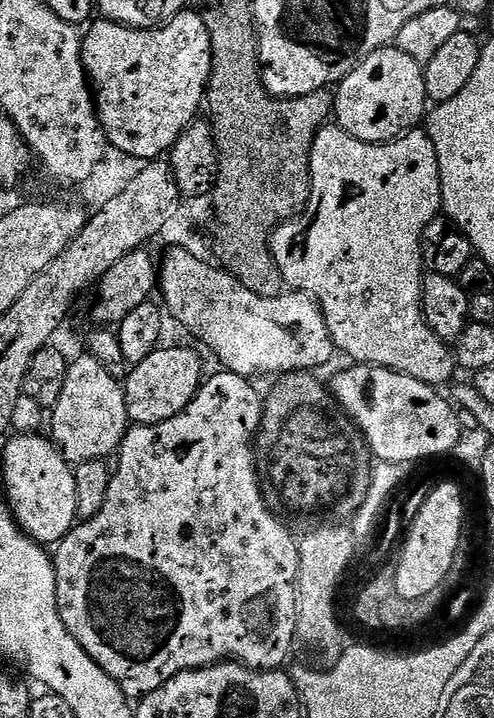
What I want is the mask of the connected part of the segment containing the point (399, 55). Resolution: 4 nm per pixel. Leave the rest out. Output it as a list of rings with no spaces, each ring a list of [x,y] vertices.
[[[395,46],[371,53],[334,92],[335,123],[364,144],[387,144],[403,136],[425,119],[429,108],[423,67]]]

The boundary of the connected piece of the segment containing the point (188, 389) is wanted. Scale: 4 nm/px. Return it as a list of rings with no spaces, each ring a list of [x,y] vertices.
[[[157,347],[144,361],[135,365],[128,381],[123,381],[128,418],[133,425],[166,422],[182,414],[200,392],[206,371],[204,372],[204,364],[200,361],[199,354],[191,352],[188,348],[164,347]]]

